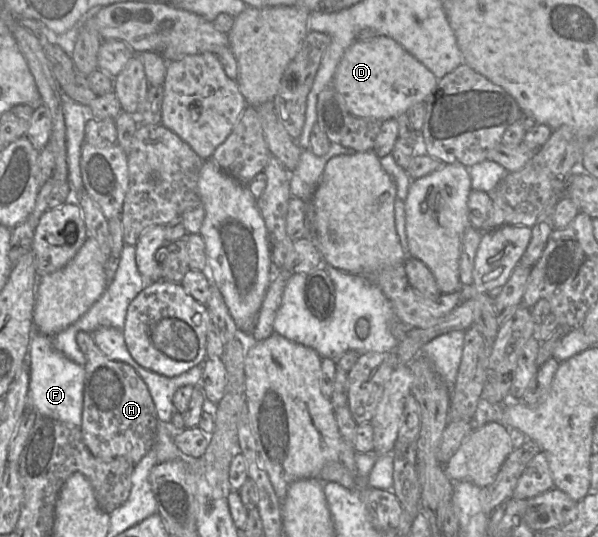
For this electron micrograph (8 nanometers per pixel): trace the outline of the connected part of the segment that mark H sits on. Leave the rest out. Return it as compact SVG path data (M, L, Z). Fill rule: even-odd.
M78 332L76 341L86 358L80 427L83 442L96 458L125 458L136 465L153 447L158 428L157 414L148 388L130 365L108 359L95 344L91 333Z

